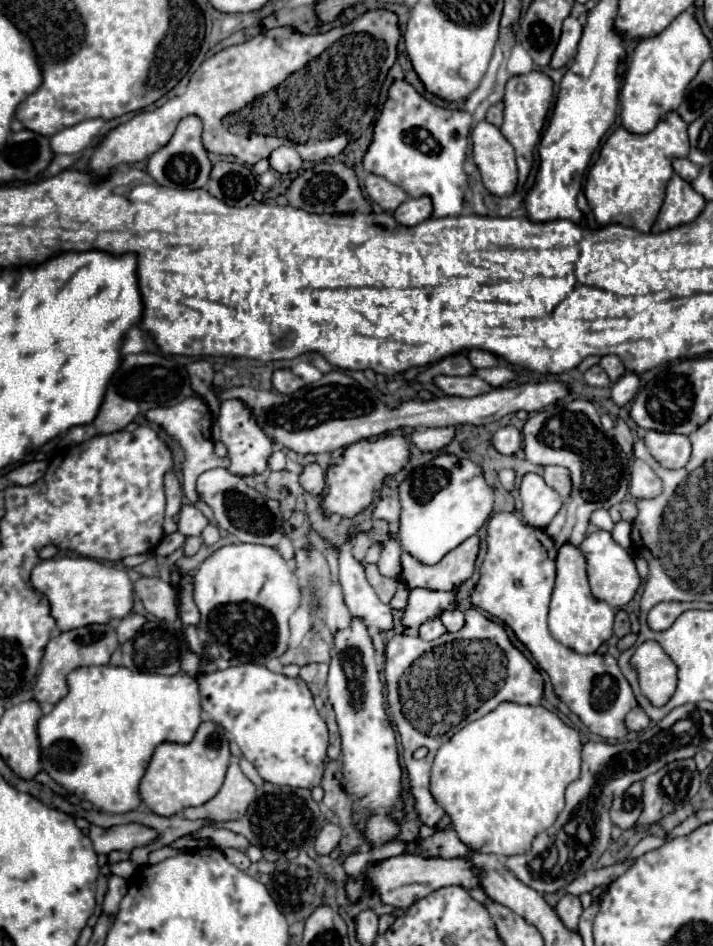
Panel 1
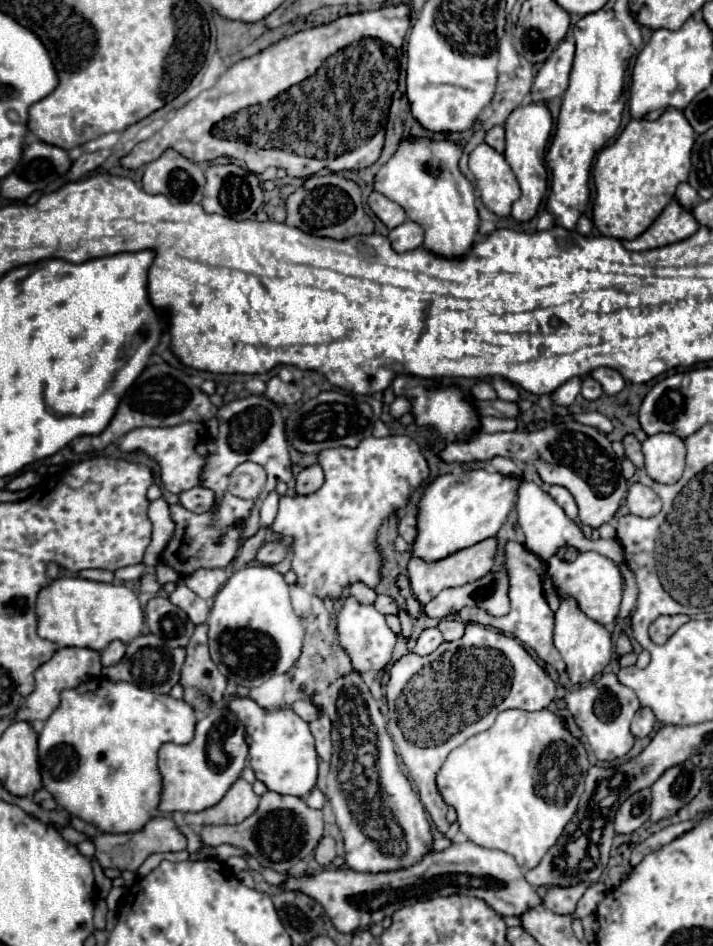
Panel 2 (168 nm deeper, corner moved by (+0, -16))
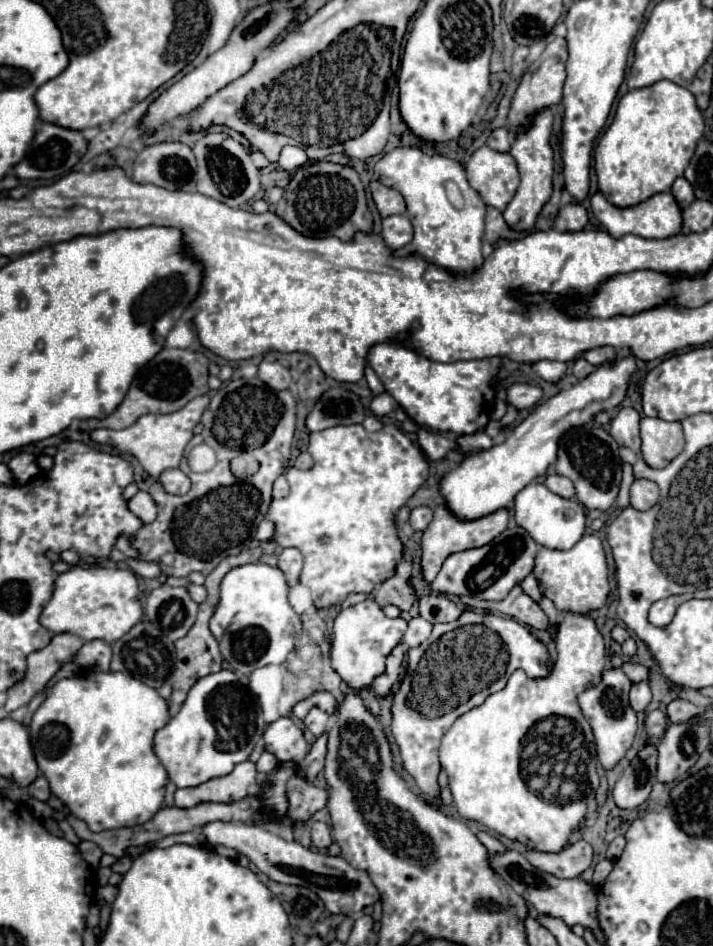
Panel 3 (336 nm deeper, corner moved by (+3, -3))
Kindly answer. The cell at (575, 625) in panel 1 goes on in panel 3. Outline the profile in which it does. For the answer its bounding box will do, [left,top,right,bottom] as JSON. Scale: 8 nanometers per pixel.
[439,613,605,853]

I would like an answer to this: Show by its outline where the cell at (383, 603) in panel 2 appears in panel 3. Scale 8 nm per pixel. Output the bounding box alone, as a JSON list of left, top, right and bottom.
[375,561,417,611]

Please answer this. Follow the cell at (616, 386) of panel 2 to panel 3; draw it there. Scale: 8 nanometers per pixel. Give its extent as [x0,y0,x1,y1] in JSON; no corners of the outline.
[583,345,617,365]

